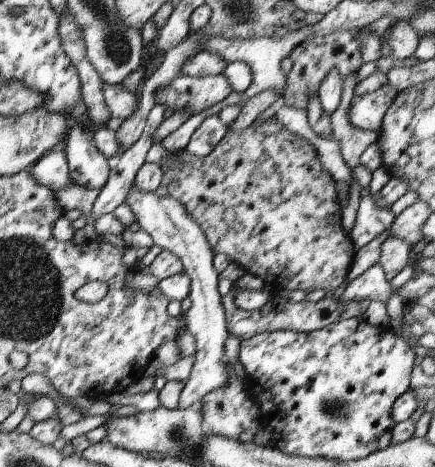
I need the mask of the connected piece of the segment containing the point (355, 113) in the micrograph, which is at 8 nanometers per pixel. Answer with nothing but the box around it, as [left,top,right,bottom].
[348,84,396,132]

